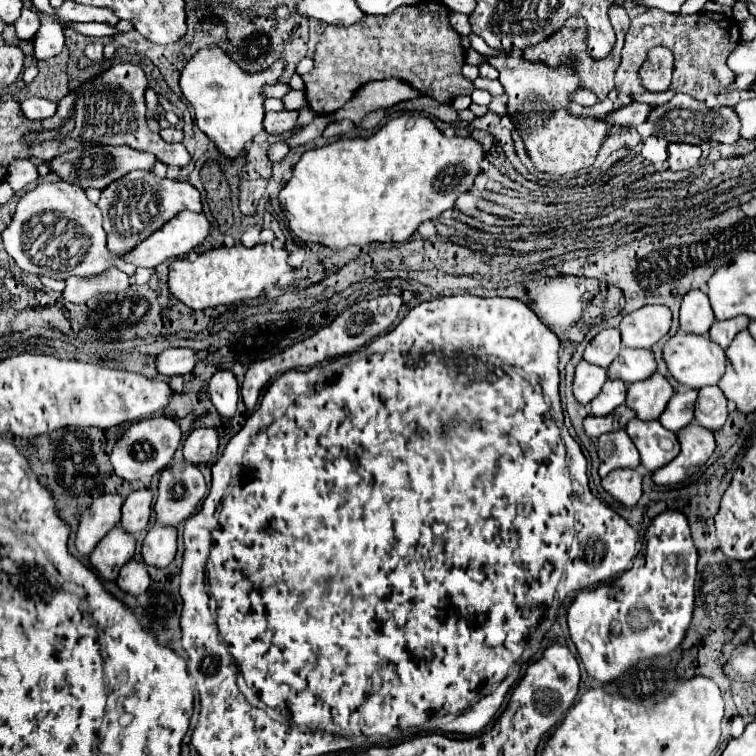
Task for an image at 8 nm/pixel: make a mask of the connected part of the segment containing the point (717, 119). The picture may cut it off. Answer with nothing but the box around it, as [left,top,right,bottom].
[649,93,739,145]

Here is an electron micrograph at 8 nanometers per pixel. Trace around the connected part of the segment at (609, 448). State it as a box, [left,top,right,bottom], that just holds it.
[597,429,641,479]

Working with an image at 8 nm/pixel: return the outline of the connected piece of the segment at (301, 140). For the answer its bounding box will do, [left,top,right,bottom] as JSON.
[287,117,331,147]

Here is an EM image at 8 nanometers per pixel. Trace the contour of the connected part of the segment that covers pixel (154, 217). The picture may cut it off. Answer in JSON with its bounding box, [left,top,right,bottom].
[97,171,203,257]

